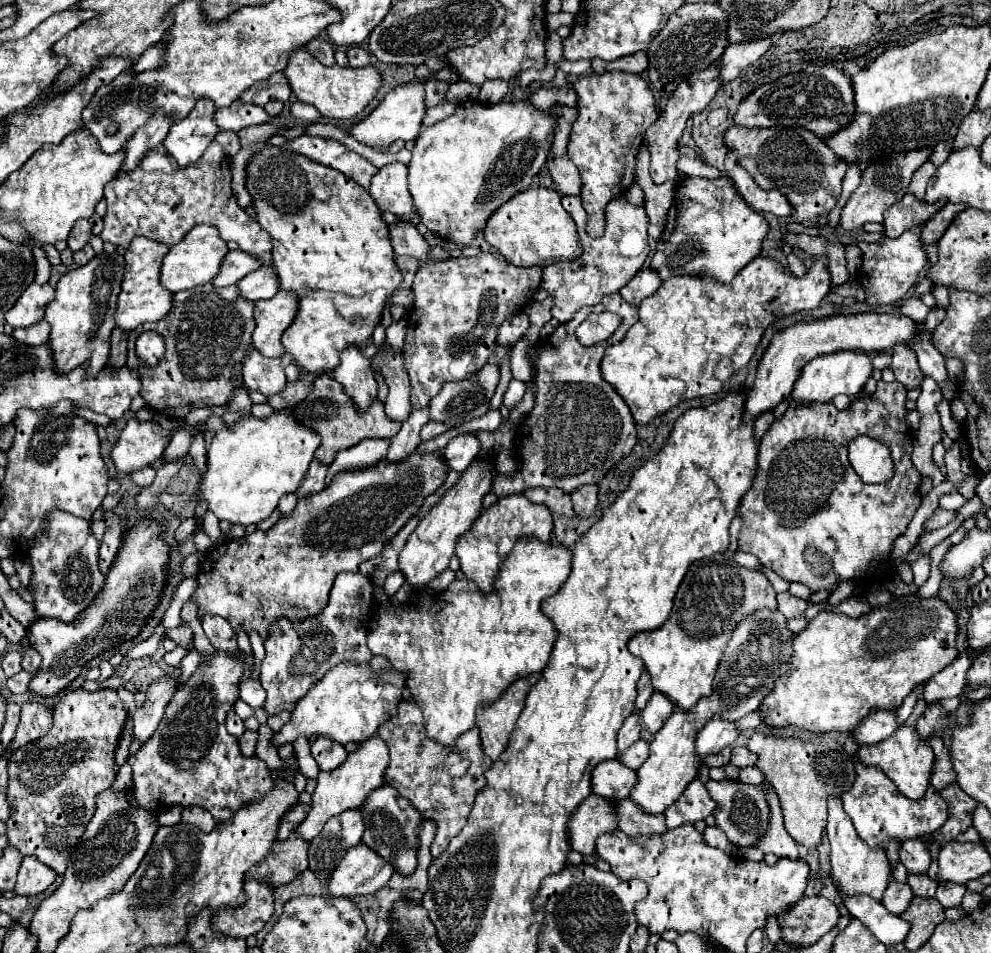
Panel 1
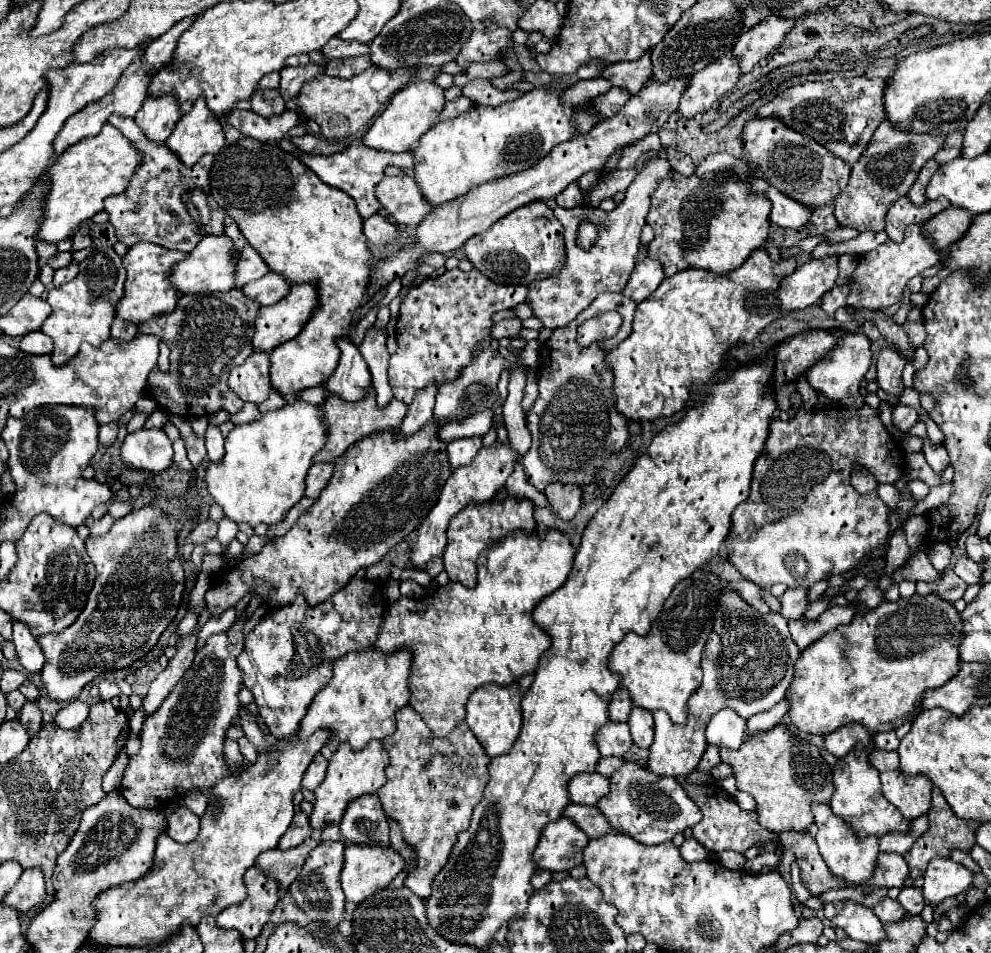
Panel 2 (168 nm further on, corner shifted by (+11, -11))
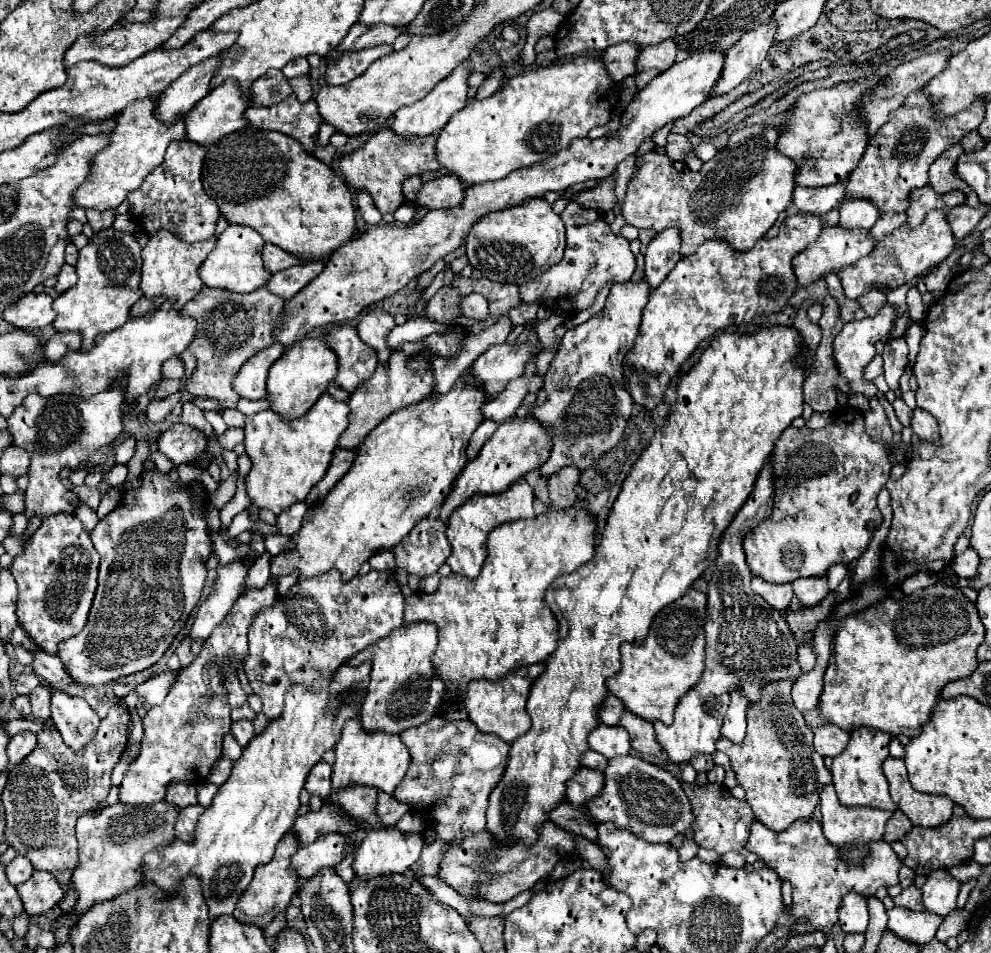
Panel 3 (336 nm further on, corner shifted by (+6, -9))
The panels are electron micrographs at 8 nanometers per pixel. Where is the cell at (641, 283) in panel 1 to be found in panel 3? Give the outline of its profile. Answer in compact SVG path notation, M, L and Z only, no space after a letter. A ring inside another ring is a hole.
M664 230L656 234L644 254L646 260L646 270L644 270L644 280L652 286L658 288L666 274L676 266L680 260L680 236L676 230Z

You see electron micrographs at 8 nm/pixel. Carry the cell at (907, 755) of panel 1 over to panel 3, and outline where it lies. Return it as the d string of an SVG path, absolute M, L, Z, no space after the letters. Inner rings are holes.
M888 756L884 760L884 776L890 782L890 796L914 826L934 828L948 822L952 800L948 796L924 794L910 786L902 758Z

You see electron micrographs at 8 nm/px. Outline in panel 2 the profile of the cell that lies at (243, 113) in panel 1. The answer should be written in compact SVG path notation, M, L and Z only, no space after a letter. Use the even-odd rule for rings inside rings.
M233 110L233 114L229 116L229 124L235 126L243 136L265 142L279 142L291 128L301 124L301 114L297 110L285 110L279 116L263 118L253 110Z

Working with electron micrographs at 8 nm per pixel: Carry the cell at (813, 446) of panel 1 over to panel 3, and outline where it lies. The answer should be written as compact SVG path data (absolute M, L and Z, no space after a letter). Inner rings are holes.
M848 406L838 408L836 412L840 412L834 418L836 422L828 424L826 428L810 430L806 426L788 426L774 444L770 456L774 468L774 512L744 538L746 562L752 574L762 580L786 584L806 576L826 576L828 568L834 564L848 566L862 556L884 520L876 506L876 498L890 478L892 462L888 458L888 450L866 434L862 412L854 408L848 410Z

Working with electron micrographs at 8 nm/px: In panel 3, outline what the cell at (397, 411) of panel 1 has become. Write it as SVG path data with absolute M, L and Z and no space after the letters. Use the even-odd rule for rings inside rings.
M372 310L370 314L362 316L360 324L356 326L360 340L376 350L378 362L382 366L386 366L386 362L388 362L388 358L392 354L386 338L388 338L388 334L390 334L390 330L394 326L396 326L394 318L390 314L386 314L386 312L382 312L382 310Z

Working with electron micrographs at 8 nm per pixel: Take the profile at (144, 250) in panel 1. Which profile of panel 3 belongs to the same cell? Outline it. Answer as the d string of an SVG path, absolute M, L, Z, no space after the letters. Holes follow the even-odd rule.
M160 230L154 236L148 238L148 244L142 248L142 280L140 280L140 290L144 298L164 298L164 300L174 300L174 310L180 310L188 300L192 300L200 288L204 286L196 274L200 262L210 254L214 248L214 238L204 240L204 242L194 242L186 244L178 240L174 234L168 230Z

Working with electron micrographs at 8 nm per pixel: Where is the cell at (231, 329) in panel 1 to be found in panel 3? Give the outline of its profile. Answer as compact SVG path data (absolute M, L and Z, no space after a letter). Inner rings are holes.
M202 288L196 298L186 302L180 314L192 316L196 320L196 336L188 346L188 352L196 356L196 368L186 380L186 392L194 398L212 398L222 408L236 408L240 396L232 390L232 378L236 376L240 366L248 358L252 358L252 354L274 342L272 328L282 308L284 300L264 288L248 294Z

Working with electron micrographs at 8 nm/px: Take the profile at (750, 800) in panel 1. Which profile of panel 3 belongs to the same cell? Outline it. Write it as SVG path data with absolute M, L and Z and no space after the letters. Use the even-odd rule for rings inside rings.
M684 784L682 788L686 792L686 796L690 798L692 804L692 812L696 814L696 820L692 824L694 830L694 840L698 842L700 848L710 848L718 854L726 854L726 852L742 852L748 834L750 834L750 826L752 822L756 822L752 808L748 806L746 800L736 800L730 790L722 784Z

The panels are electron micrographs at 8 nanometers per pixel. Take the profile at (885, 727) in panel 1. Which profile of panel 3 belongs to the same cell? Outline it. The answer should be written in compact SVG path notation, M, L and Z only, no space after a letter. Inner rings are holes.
M824 724L814 730L814 748L822 756L838 756L850 740L850 734L834 724Z

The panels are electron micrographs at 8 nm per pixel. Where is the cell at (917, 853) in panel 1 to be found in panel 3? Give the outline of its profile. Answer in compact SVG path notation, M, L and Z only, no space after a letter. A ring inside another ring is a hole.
M814 818L794 822L784 832L772 832L764 824L754 822L752 828L750 828L750 838L748 838L746 850L758 854L760 860L764 860L768 868L776 870L780 878L786 878L786 880L792 882L792 888L794 888L794 892L792 892L792 896L794 896L794 910L792 910L792 914L798 918L798 924L802 924L800 918L810 918L810 922L808 922L810 926L796 926L794 934L830 928L838 920L838 916L836 916L838 904L840 904L840 900L848 892L856 892L856 894L862 894L862 896L874 896L878 888L896 886L898 884L898 870L902 866L902 860L898 858L898 854L884 840L872 842L872 850L868 852L868 858L864 858L864 866L840 866L840 862L836 862L836 850L832 850L832 846L828 846L828 842L826 842L826 838L824 838L824 834L820 830L820 822L816 822Z

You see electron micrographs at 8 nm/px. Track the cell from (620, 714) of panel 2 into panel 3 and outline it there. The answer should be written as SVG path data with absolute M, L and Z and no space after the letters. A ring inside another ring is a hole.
M606 696L604 704L602 704L602 710L600 710L600 722L610 722L610 724L618 724L620 718L622 718L622 712L624 712L624 702L616 696Z

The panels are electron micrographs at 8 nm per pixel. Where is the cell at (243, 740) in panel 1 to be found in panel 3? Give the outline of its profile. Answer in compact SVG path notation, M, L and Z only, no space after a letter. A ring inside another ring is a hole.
M238 720L232 724L232 734L238 740L238 744L242 748L248 746L248 742L254 738L254 724L252 720Z

